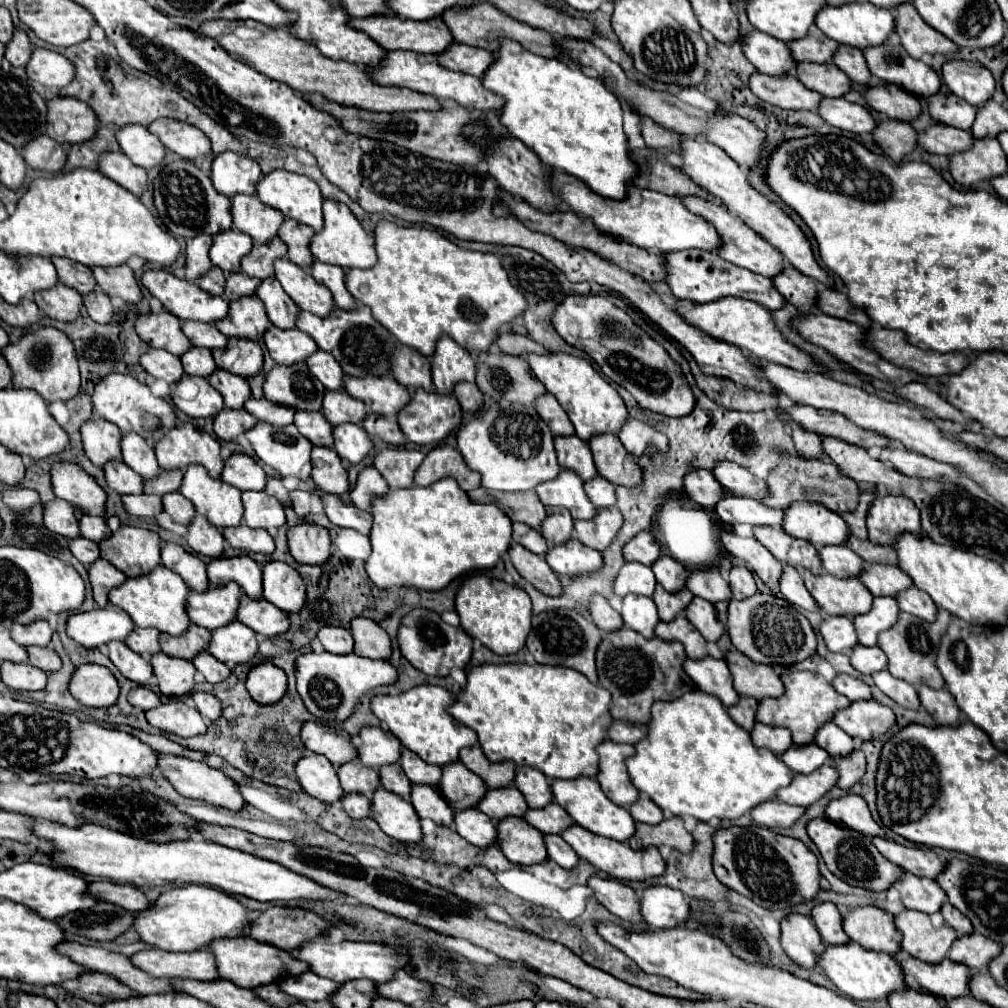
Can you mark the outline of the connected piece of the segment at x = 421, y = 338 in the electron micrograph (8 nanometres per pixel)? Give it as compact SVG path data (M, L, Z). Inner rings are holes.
M380 220L376 224L374 238L378 262L368 270L346 270L346 288L356 300L366 304L374 320L390 330L402 344L414 346L426 356L432 356L440 336L454 338L466 350L488 350L494 338L526 310L526 298L510 284L500 258L494 254L460 248L434 228L398 226L390 220Z

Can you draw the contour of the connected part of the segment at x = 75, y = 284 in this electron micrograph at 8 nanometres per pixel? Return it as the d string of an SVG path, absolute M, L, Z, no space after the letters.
M50 258L54 268L56 268L56 274L58 274L58 280L74 290L78 290L82 296L90 294L90 290L96 288L96 282L94 282L94 276L90 274L90 268L88 266L82 266L80 262L70 262L66 258Z

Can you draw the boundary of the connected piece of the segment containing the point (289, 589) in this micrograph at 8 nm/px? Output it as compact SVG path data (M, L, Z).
M266 562L262 566L262 584L262 596L288 614L292 610L300 610L302 602L306 602L306 590L300 574L284 562Z

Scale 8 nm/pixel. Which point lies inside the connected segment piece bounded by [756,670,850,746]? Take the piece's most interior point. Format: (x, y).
(808, 701)

